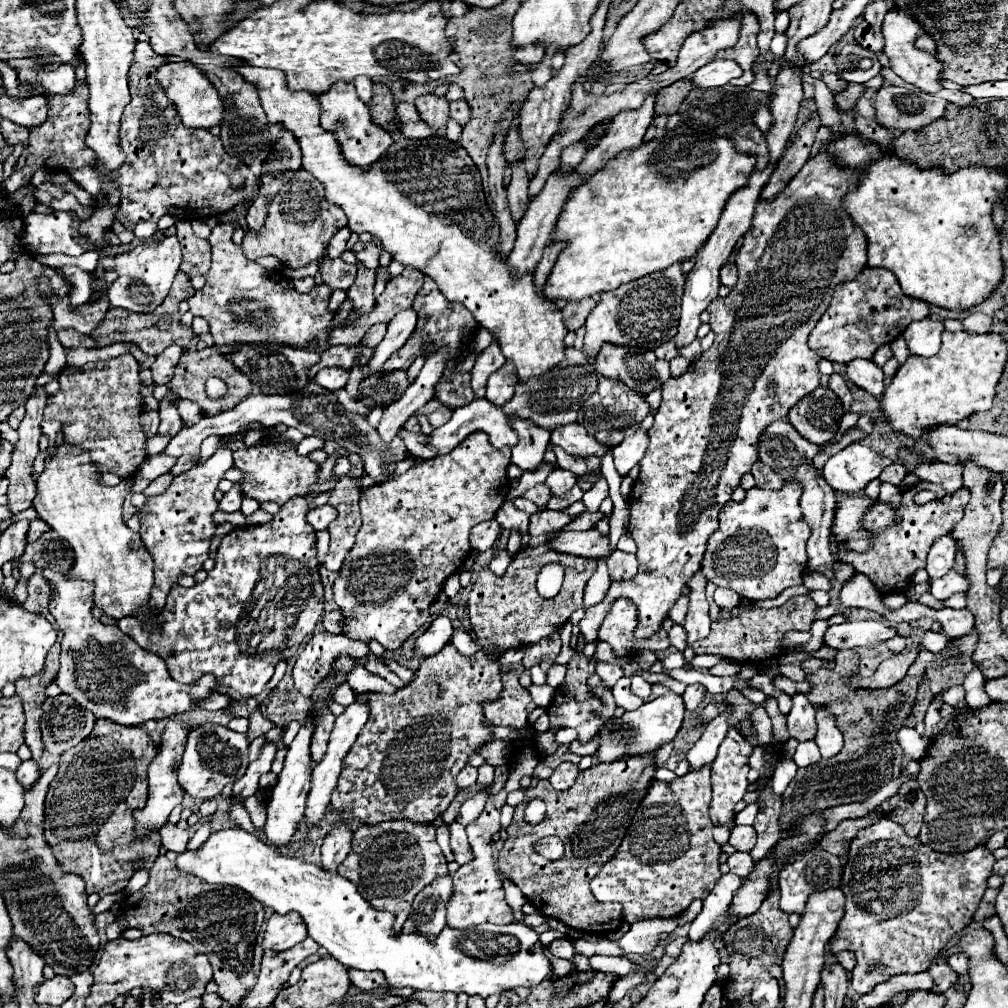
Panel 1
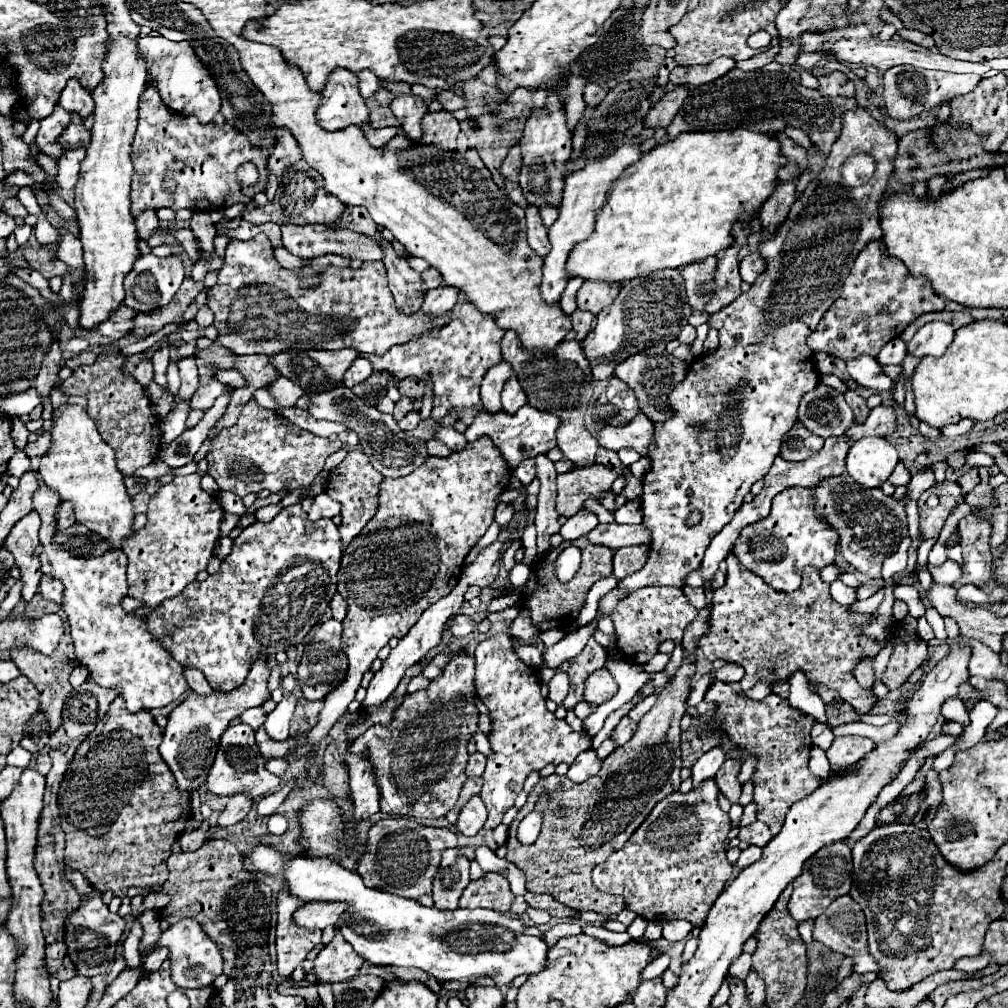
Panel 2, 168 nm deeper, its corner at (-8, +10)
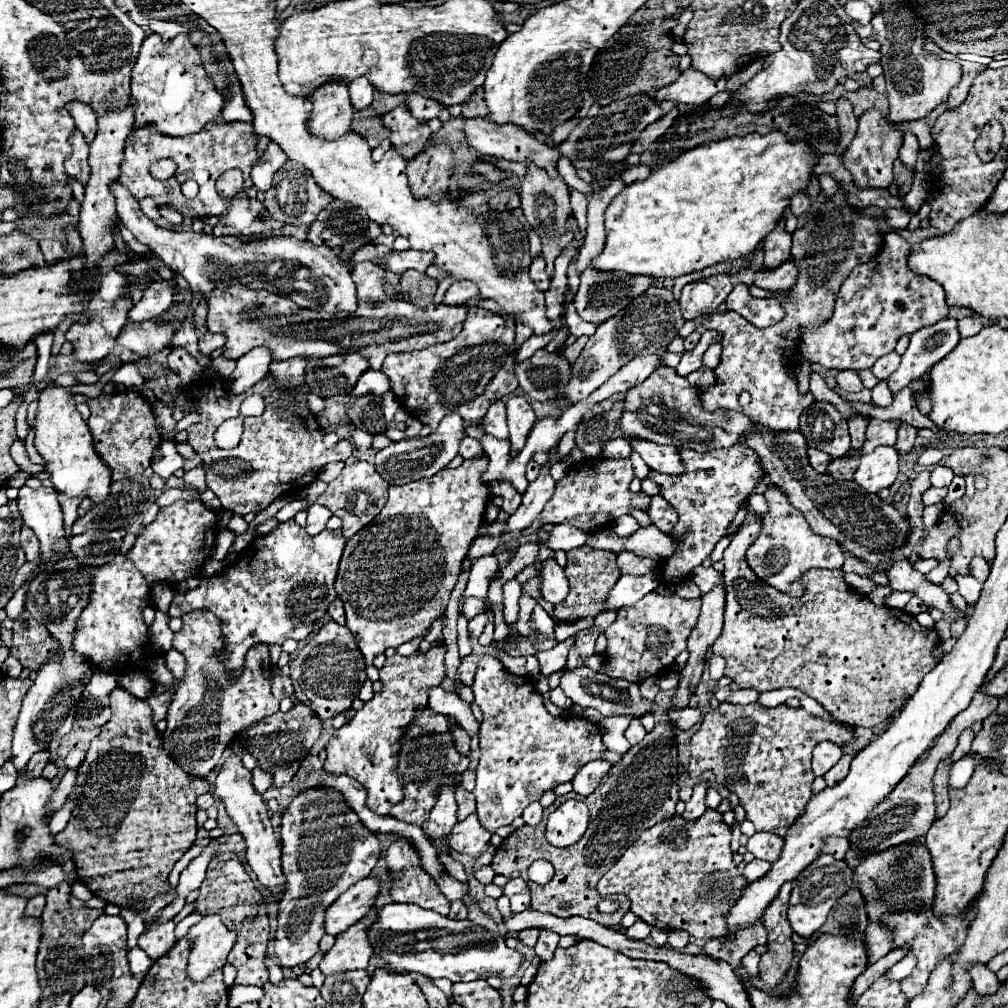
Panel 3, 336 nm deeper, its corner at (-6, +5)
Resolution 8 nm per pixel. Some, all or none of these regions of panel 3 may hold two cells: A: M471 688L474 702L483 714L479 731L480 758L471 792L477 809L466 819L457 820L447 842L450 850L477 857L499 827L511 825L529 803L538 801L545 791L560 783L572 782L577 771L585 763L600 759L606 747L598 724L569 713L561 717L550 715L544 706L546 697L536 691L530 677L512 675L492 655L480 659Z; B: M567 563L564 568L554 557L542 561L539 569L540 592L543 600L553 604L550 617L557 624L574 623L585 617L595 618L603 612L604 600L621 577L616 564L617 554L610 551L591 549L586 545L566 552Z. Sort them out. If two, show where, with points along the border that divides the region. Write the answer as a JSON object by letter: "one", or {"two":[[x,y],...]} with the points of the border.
{"A":{"two":[[475,811],[479,822],[490,834]]},"B":{"two":[[564,568],[565,578],[568,581],[568,590],[561,601],[553,605]]}}

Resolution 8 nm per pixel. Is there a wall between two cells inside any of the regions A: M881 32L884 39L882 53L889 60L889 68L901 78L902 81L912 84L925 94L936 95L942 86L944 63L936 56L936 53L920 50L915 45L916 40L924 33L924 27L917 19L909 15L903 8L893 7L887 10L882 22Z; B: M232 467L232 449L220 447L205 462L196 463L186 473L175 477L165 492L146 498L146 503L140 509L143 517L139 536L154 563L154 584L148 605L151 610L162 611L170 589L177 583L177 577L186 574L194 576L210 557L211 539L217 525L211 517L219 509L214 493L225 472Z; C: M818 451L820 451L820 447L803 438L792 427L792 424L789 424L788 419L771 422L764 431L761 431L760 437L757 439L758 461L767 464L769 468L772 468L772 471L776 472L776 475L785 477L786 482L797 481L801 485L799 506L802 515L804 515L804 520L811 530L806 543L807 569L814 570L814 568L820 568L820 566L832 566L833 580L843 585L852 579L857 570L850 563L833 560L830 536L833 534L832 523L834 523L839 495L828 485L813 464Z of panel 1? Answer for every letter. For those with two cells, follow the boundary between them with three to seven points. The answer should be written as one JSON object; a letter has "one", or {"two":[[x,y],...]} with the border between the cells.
{"A":"one","B":"one","C":"one"}

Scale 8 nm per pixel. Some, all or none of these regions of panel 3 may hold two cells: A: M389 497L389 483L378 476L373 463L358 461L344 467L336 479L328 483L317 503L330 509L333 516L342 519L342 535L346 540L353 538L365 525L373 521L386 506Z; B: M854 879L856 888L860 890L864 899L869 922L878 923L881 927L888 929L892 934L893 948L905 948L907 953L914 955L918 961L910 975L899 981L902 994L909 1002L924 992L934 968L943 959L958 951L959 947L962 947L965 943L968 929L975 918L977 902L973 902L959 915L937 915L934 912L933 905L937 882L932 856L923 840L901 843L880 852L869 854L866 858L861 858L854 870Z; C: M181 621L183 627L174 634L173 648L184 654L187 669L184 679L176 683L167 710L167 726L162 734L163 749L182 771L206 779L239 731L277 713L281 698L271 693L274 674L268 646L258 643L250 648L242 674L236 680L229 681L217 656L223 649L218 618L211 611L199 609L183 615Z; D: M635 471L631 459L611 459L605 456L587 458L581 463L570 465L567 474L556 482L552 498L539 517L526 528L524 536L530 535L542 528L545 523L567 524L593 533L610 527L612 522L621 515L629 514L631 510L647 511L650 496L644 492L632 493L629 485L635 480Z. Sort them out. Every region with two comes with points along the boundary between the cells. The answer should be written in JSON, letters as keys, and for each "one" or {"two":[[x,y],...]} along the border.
{"A":"one","B":"one","C":"one","D":"one"}

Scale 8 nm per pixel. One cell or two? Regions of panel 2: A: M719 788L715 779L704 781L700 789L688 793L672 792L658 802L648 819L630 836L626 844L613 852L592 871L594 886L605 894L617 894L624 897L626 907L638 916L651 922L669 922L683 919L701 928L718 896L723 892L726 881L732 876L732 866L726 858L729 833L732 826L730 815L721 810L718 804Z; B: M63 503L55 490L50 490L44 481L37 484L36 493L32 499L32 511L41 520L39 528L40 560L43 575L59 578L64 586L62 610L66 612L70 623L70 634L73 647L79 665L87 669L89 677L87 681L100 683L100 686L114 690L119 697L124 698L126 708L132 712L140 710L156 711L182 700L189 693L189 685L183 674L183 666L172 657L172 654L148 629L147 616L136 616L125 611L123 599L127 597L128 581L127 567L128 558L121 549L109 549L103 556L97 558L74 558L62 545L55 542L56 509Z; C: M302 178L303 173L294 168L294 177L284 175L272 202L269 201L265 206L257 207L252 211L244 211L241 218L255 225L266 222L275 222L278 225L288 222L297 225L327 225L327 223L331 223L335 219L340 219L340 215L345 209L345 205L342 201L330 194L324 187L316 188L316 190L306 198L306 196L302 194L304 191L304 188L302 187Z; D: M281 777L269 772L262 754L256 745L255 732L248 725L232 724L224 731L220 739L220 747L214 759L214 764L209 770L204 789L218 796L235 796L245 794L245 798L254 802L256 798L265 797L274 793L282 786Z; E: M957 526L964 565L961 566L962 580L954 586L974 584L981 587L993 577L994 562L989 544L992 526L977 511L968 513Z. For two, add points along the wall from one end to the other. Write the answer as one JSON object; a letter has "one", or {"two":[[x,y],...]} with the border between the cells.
{"A":"one","B":"one","C":"one","D":"one","E":"one"}

